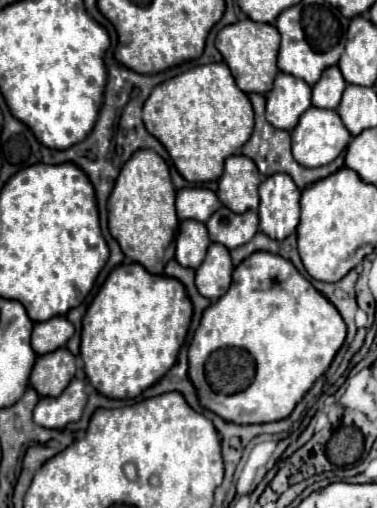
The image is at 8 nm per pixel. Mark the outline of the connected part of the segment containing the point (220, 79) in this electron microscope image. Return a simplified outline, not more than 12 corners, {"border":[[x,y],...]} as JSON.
{"border":[[224,62],[156,86],[144,124],[188,182],[220,178],[254,110]]}

